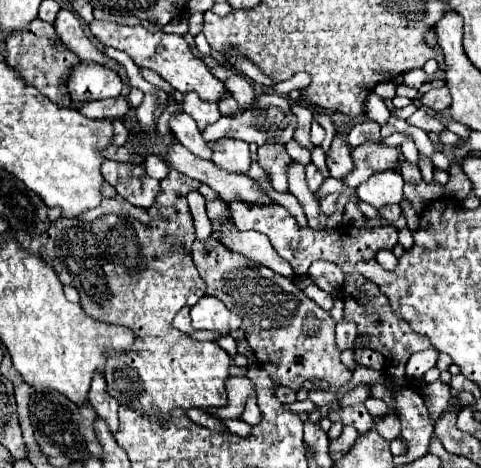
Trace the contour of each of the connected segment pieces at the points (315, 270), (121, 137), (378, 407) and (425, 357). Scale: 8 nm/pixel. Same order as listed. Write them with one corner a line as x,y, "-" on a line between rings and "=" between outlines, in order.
318,260
318,262
314,262
314,264
310,266
308,278
312,278
312,282
314,282
318,288
322,288
322,290
334,294
336,290
340,292
344,274
342,274
342,270
340,270
336,264
=
114,119
112,121
112,125
114,128
114,136
112,139
112,144
117,147
124,146
129,136
128,130
119,119
=
368,398
368,400
364,402
364,406
366,406
366,410
368,410
374,418
382,418
382,416
386,416
386,414
388,414
388,404
386,404
384,400
=
430,348
426,352
418,352
418,354
412,354
408,364
406,364
406,374
410,380
420,380
430,368
436,366
436,360
438,360
438,350

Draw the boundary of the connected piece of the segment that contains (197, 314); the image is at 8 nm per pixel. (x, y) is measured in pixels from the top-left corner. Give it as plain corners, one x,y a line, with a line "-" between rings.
202,296
202,300
192,306
190,316
192,316
194,330
216,330
216,332
228,334
228,332
240,328
240,324
242,324
240,316
232,314
214,296

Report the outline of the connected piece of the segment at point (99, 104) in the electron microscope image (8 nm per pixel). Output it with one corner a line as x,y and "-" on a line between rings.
118,96
118,100
96,100
96,102
84,102
78,104
78,110
88,118
120,118
130,114
132,106
128,104
126,96

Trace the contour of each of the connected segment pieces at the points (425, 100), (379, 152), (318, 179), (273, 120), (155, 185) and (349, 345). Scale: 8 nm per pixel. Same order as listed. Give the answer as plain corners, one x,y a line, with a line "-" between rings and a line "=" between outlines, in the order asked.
448,86
434,88
422,96
422,104
430,110
446,110
452,104
452,96
448,92
=
364,142
356,148
352,148
352,160
354,170
344,176
344,184
350,188
358,188
358,184
366,182
372,174
382,170
398,170
400,166
400,148
388,148
382,142
=
312,162
306,166
306,180
308,180
308,186
310,186
310,190
312,190
312,192
316,192
316,190
320,188
322,180
324,180
322,172
320,172
=
262,92
256,96
256,104
252,104
252,108
240,110
238,116
222,116
218,122
204,128
202,136
206,142
214,142
218,138
228,136
228,138
238,138
244,142
254,142
258,146
264,146
270,142
286,144
288,140
292,140
294,128
296,128
296,116
290,112
288,98
274,92
=
104,160
100,172
104,172
104,180
134,206
150,208
156,200
156,194
160,192
160,182
150,178
140,166
=
342,320
336,324
336,346
344,350
354,350
354,340
356,340
356,326
348,320

